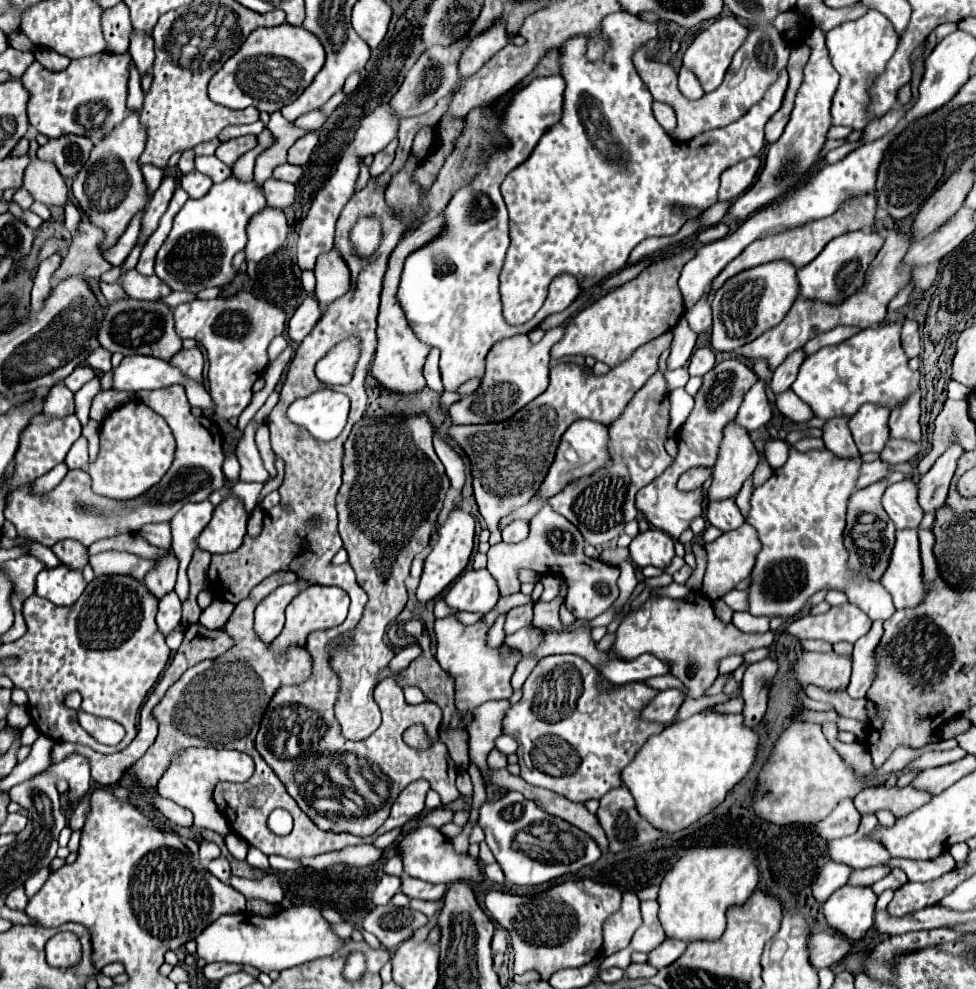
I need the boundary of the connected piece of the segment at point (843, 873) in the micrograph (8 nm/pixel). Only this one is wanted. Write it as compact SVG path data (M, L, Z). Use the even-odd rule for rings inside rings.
M827 861L827 863L821 867L819 875L815 877L815 881L813 881L813 885L811 885L813 899L819 901L819 903L827 901L829 895L831 895L835 889L839 889L839 887L843 887L843 885L847 883L849 873L851 873L851 869L849 869L847 865L837 865L837 863L833 863L833 861Z

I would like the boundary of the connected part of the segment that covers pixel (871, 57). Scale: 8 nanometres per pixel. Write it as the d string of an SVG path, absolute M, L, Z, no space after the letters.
M867 11L863 17L855 21L845 21L839 27L827 31L825 37L827 37L827 49L831 55L831 63L841 75L839 87L831 101L831 123L845 125L845 127L859 131L869 123L867 113L865 113L865 105L869 103L867 89L871 81L879 73L885 71L887 61L893 57L897 49L899 35L895 33L893 25L889 23L885 15L881 15L879 11Z

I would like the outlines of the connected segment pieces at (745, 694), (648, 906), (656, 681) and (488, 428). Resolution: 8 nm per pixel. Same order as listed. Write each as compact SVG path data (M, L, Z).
M769 657L747 667L743 677L743 691L741 691L741 697L745 701L741 715L747 727L757 727L757 723L765 715L767 693L769 693L767 683L775 677L775 673L777 673L777 661Z
M655 901L641 903L641 917L643 917L643 923L635 931L629 949L647 953L649 949L655 949L657 945L661 945L661 941L665 941L667 937L665 937L665 931L661 929L661 923L657 921L657 903Z
M661 675L661 677L651 677L651 679L647 679L645 683L649 683L651 687L655 687L655 689L659 689L659 691L663 691L663 689L669 689L669 687L677 687L677 689L681 689L685 695L687 695L687 687L679 681L679 679L675 679L673 675Z
M671 331L663 333L661 337L637 349L629 361L617 365L601 377L595 377L593 373L585 375L575 363L559 363L551 369L551 383L547 391L517 411L509 421L491 425L453 425L449 429L449 437L453 437L463 447L471 461L475 501L491 531L491 545L501 541L499 521L517 507L529 503L533 493L539 491L567 427L577 419L593 419L603 425L615 421L633 395L657 371L657 361L671 345L671 339Z

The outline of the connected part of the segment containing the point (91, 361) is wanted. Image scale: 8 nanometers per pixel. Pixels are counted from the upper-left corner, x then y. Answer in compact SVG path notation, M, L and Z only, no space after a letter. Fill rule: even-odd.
M103 347L95 349L93 353L89 353L89 357L85 361L87 361L89 367L93 367L97 371L103 371L103 373L111 369L111 353L107 349L103 349Z

